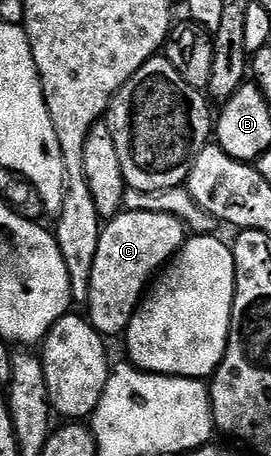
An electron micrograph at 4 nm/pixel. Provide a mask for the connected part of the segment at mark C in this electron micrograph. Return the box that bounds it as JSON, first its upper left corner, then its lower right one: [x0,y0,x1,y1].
[87,210,187,338]

